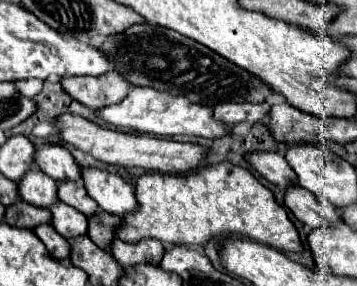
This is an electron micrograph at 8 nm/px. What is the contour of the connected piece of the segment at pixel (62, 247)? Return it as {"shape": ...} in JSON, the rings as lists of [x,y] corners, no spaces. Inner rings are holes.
{"shape":[[[39,224],[33,232],[47,246],[47,250],[49,250],[49,254],[53,258],[59,260],[59,258],[67,258],[69,256],[69,242],[61,234],[57,234],[51,224]]]}

